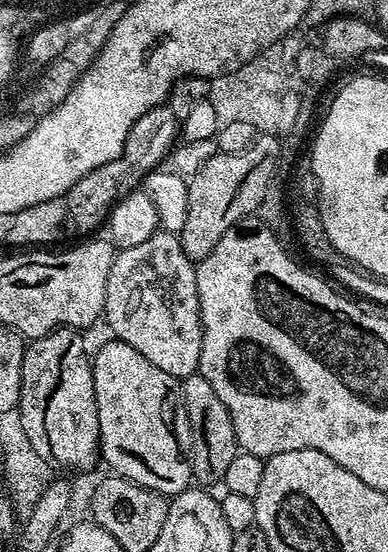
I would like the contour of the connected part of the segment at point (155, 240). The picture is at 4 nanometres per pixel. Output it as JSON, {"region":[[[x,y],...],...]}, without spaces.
{"region":[[[158,232],[134,248],[119,251],[112,261],[110,276],[106,284],[103,321],[113,330],[119,341],[130,344],[137,352],[142,352],[150,364],[162,368],[177,380],[188,378],[200,368],[202,352],[202,324],[200,323],[200,305],[198,304],[198,284],[196,266],[186,256],[179,237],[175,233]]]}

